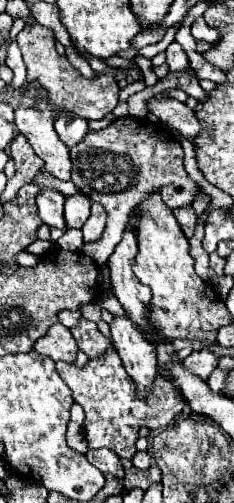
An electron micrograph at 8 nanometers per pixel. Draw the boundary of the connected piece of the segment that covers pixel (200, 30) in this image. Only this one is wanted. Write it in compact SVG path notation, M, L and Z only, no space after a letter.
M202 16L194 20L194 24L192 24L190 32L192 32L194 40L206 40L208 44L212 44L212 42L216 42L216 40L218 40L218 30L210 28L210 26L204 22L204 18L202 18Z

